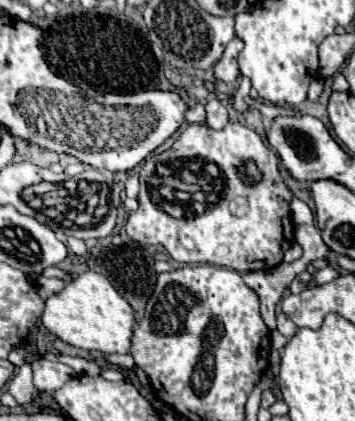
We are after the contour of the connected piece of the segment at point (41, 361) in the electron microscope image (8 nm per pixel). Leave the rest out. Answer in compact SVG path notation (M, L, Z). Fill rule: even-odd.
M38 358L32 364L32 372L34 372L34 386L38 392L46 392L52 394L54 390L62 388L70 378L76 376L76 372L58 362L58 360L48 360L48 358Z

